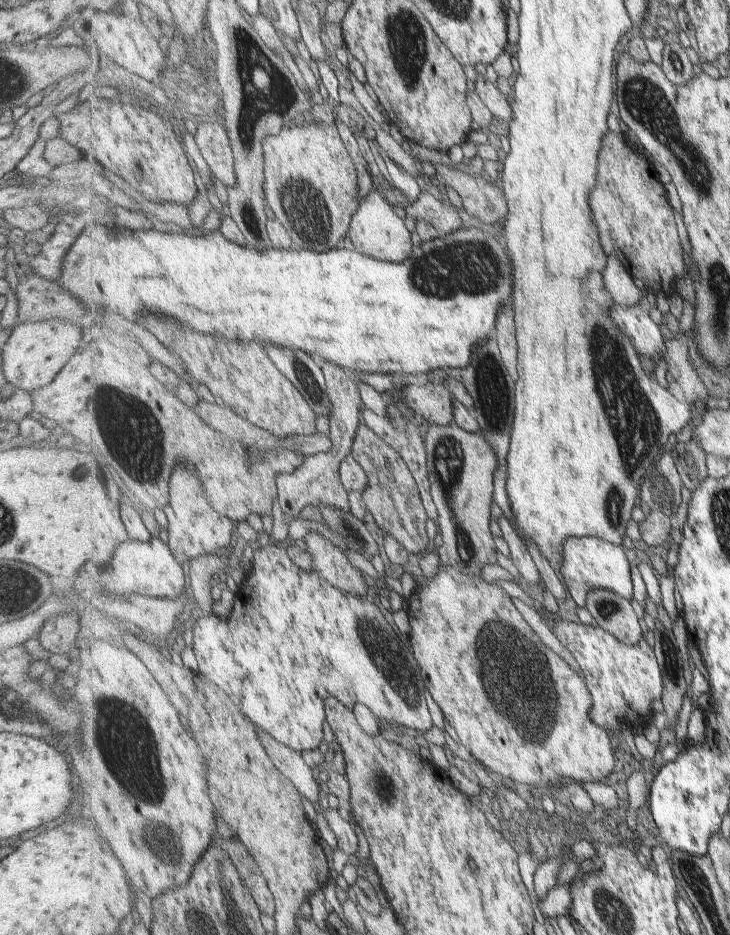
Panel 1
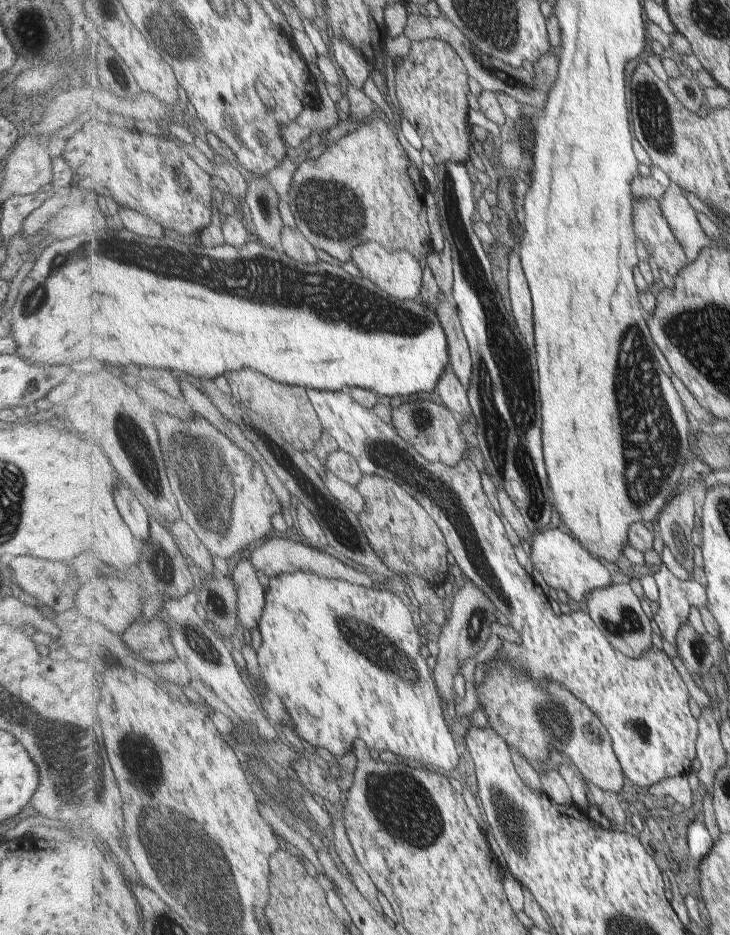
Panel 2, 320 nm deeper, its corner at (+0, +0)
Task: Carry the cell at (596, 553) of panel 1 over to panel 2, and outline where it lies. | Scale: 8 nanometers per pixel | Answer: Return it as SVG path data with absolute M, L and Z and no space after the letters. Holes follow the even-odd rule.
M555 525L549 530L535 534L531 540L531 547L530 558L533 567L549 587L565 591L571 601L578 602L582 596L588 596L595 589L608 587L617 579L612 566L603 564L603 561L593 556L581 542L575 542L569 534L555 528Z

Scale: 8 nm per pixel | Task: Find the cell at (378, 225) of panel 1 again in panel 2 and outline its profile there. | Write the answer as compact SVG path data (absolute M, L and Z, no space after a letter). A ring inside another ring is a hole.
M369 241L354 248L352 260L363 276L367 276L392 297L406 301L421 299L424 270L409 251L393 251L377 241Z

